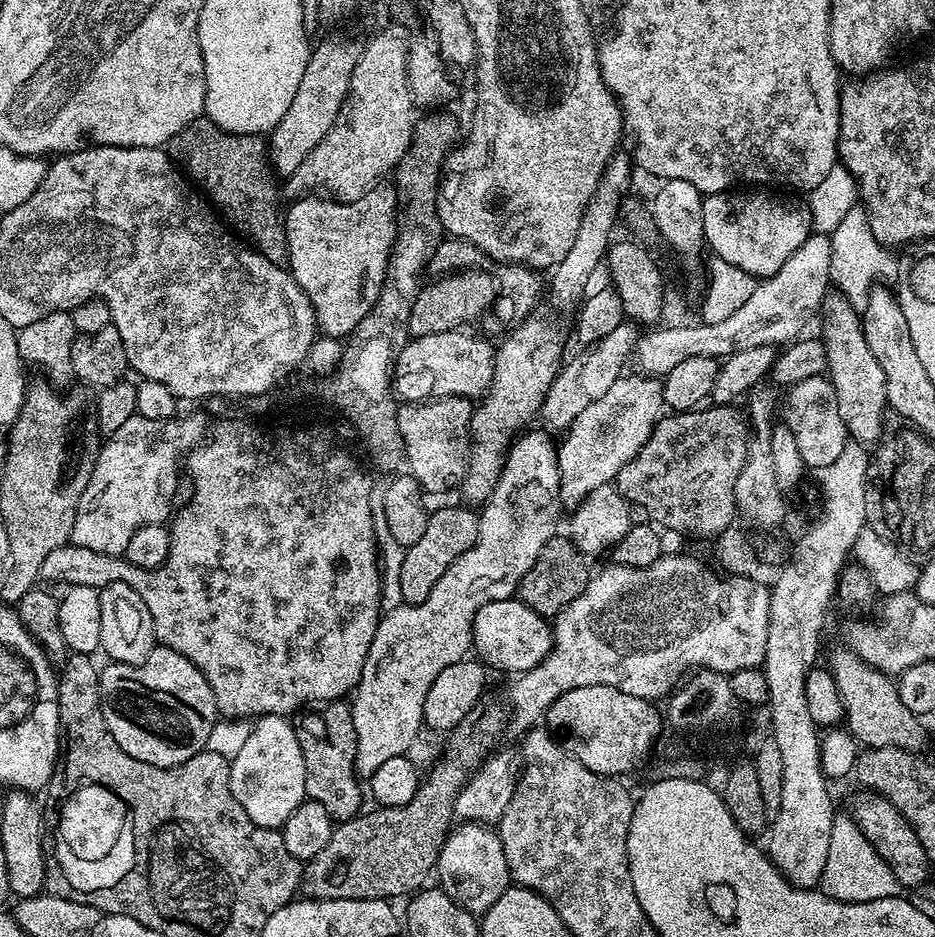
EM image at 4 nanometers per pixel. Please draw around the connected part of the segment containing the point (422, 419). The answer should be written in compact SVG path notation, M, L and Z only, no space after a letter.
M444 396L440 400L418 404L404 402L399 405L396 417L404 443L406 468L425 493L448 492L451 488L459 489L463 485L464 474L468 470L468 457L465 449L459 448L457 438L445 426L453 415L469 419L472 413L469 402L467 396Z

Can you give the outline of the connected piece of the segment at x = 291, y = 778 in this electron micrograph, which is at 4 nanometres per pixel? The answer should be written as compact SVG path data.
M262 716L255 721L250 738L246 738L242 750L230 760L230 790L242 805L242 810L250 814L257 828L283 829L286 818L298 810L306 798L306 766L302 762L302 746L298 746L296 729L291 719L283 716Z

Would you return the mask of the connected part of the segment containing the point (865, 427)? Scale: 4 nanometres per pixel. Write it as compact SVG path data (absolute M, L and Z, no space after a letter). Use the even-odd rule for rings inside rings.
M841 294L826 295L822 307L822 318L823 316L822 339L828 359L826 376L832 381L832 389L836 392L838 414L842 414L842 422L848 427L849 435L855 443L875 445L884 427L888 408L886 374L882 374L878 358L874 358L870 346L866 346L861 313L847 297Z

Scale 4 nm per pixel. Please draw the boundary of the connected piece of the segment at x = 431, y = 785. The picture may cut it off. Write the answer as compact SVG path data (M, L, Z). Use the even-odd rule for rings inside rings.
M480 699L474 710L470 710L470 714L466 714L466 718L462 718L462 722L458 722L458 726L447 733L448 745L444 748L445 756L433 766L429 776L427 773L420 789L410 802L406 802L406 806L376 806L373 807L373 812L361 811L360 815L333 827L330 842L326 842L326 846L322 846L322 851L314 854L314 858L303 865L302 892L305 897L313 900L392 902L395 901L395 896L411 897L429 883L428 875L431 877L436 872L440 851L454 828L454 802L458 794L468 784L468 779L474 775L477 768L484 763L486 757L501 743L499 740L504 736L504 727L507 729L510 724L510 712L505 701L488 699Z

